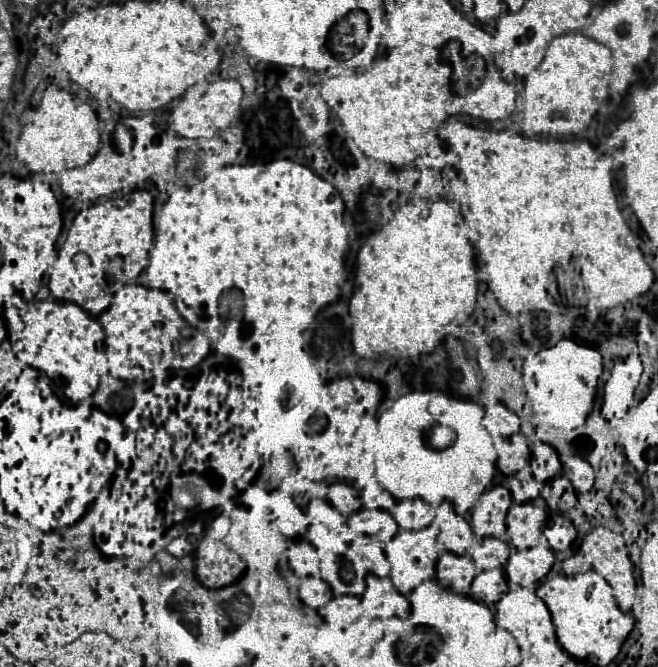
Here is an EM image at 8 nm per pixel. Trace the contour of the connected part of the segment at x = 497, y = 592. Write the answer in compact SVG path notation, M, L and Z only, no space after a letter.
M480 570L474 576L470 596L484 604L494 604L504 592L504 578L496 570Z

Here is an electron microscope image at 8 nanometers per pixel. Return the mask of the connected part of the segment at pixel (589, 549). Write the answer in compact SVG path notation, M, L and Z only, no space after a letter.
M596 528L584 538L580 554L574 556L574 574L586 568L600 572L618 590L618 604L626 606L632 592L630 562L626 556L620 562L618 552L624 552L622 536L608 528Z

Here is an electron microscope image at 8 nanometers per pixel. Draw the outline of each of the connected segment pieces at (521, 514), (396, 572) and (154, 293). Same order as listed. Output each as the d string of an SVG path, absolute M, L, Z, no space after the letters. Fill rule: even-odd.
M534 502L512 504L506 512L508 544L512 548L536 546L542 538L542 532L540 532L542 518L544 518L544 510Z
M430 528L422 532L400 530L394 540L386 544L386 556L392 564L392 584L396 590L406 594L434 574L434 558L438 556L438 546L430 536ZM424 554L432 562L420 562Z
M130 284L120 288L114 294L112 304L98 316L100 326L104 328L106 340L106 356L108 356L108 368L114 378L120 380L144 380L150 376L154 368L154 360L162 360L164 354L176 354L176 358L184 358L184 364L196 366L202 356L208 352L208 342L202 334L194 332L190 328L190 354L186 354L186 342L188 342L188 324L184 318L178 316L174 308L174 300L160 290L152 290L146 286Z

